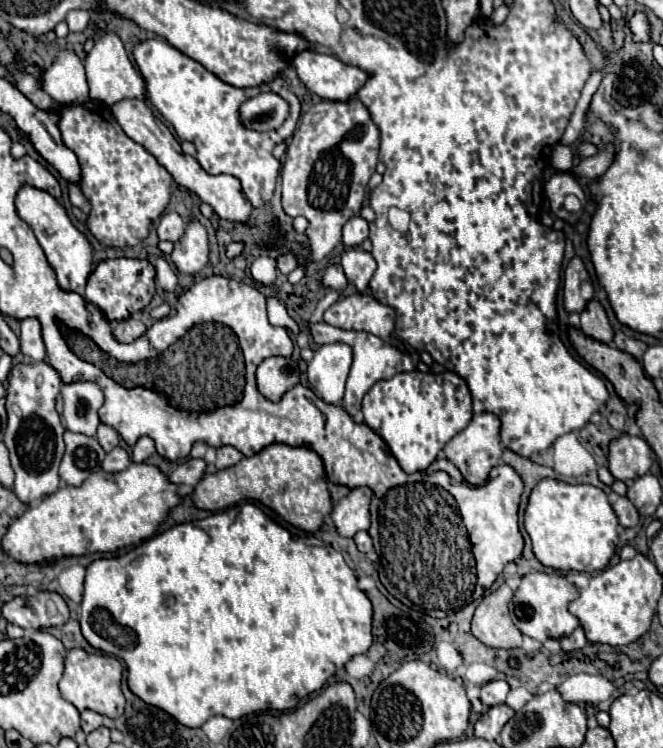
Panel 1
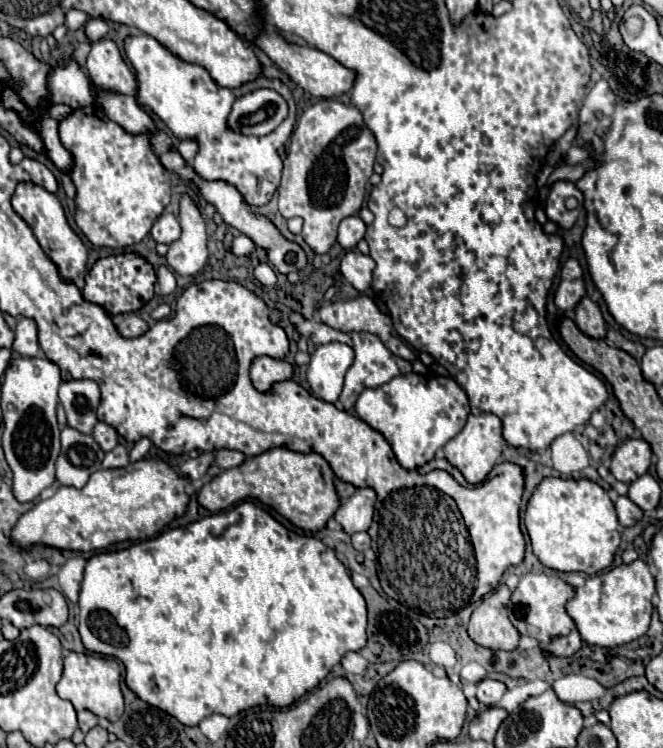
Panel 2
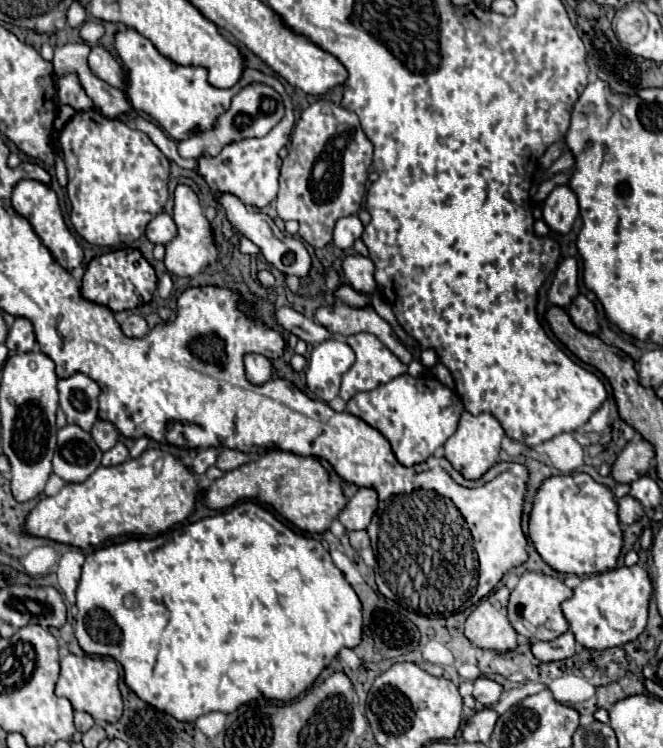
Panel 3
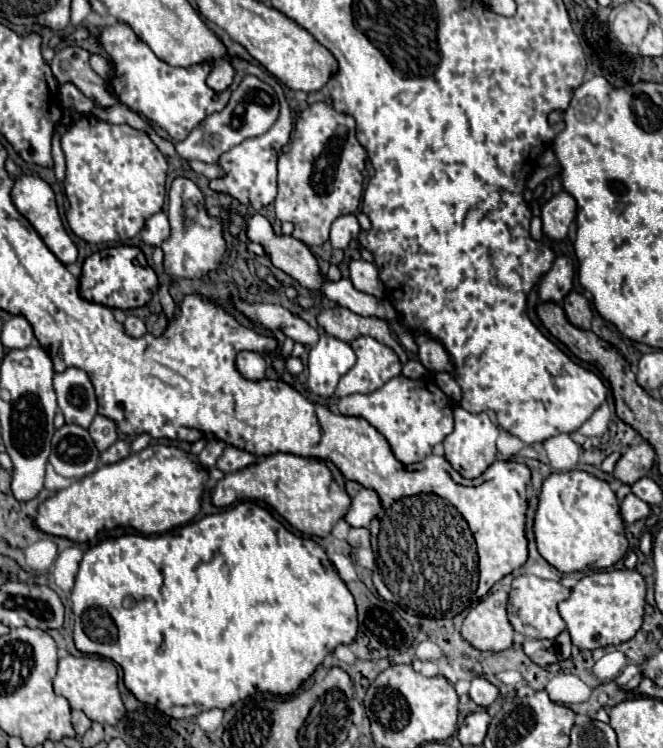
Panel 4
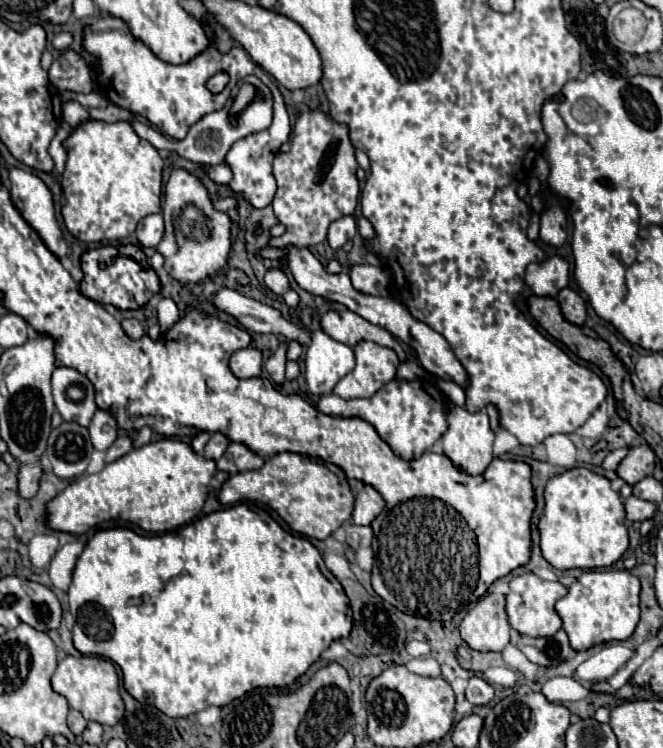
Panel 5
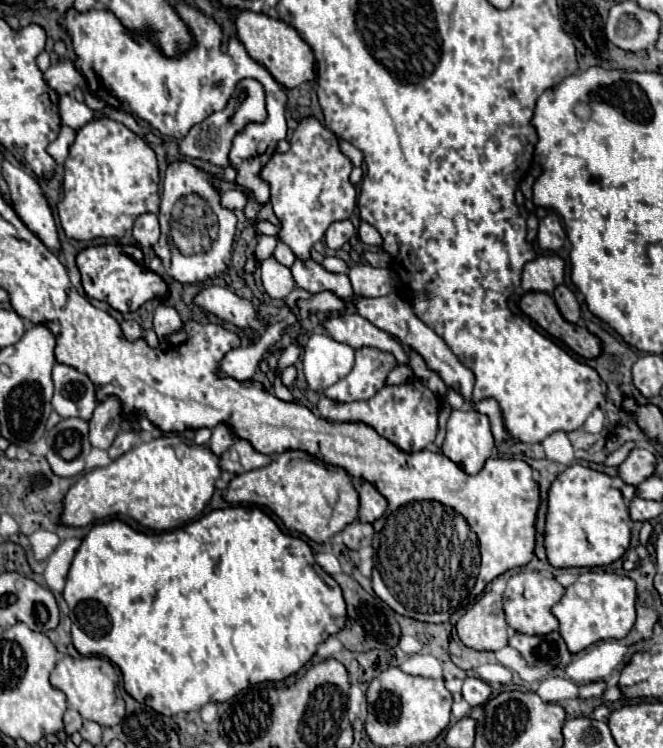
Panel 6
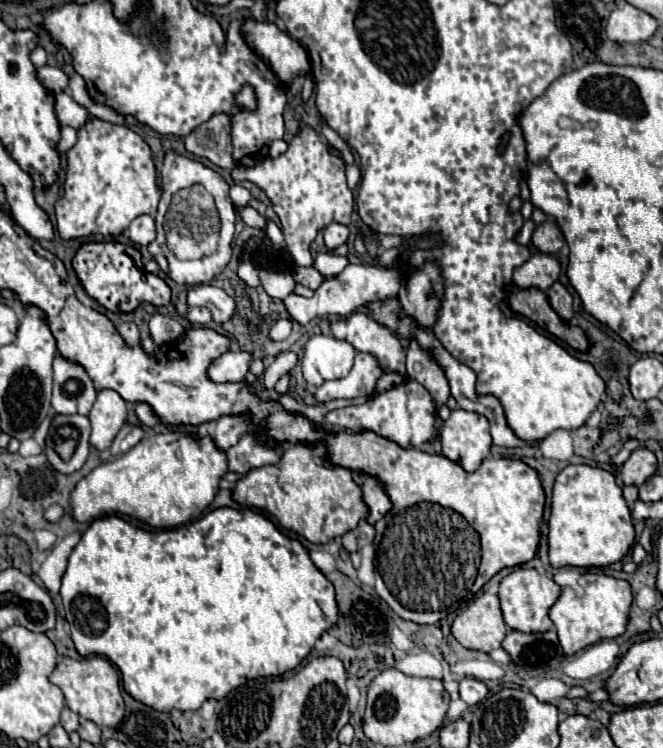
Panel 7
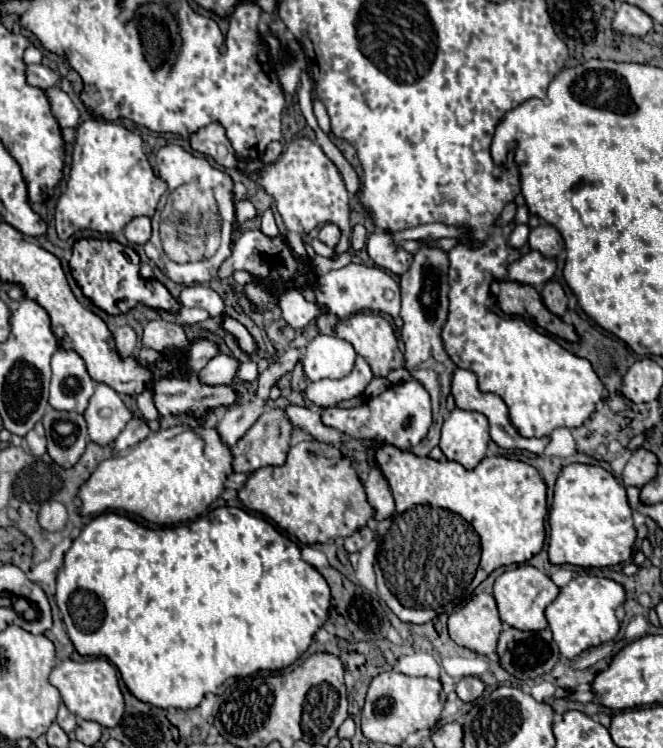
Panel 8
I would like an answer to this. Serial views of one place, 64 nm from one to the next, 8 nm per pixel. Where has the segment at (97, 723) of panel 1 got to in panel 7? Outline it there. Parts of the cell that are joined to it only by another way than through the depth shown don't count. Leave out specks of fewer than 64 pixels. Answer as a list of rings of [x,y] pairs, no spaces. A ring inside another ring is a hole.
[[[64,708],[62,710],[62,718],[60,718],[60,724],[64,726],[64,730],[66,732],[74,732],[74,730],[78,730],[78,726],[80,726],[80,722],[78,722],[80,718],[76,716],[76,712],[72,712],[70,708]]]

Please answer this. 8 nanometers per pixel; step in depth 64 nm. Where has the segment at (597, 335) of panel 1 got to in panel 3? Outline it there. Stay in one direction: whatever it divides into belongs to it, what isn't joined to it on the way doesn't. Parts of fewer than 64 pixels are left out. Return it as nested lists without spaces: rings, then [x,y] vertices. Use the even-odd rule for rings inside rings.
[[[584,294],[574,298],[574,302],[568,308],[568,314],[576,328],[580,328],[582,332],[588,332],[588,334],[598,334],[600,326],[598,326],[596,306]]]

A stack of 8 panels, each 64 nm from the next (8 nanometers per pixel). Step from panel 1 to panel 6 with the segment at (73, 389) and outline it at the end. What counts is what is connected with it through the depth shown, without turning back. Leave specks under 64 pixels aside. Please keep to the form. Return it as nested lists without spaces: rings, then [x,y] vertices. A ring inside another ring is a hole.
[[[56,364],[52,372],[54,398],[52,406],[62,418],[82,418],[90,420],[96,408],[94,384],[82,372],[72,366]]]

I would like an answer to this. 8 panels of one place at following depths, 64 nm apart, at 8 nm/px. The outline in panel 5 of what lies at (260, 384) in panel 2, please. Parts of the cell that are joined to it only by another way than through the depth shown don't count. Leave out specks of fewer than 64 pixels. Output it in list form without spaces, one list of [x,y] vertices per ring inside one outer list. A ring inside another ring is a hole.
[[[256,348],[236,350],[230,358],[230,370],[238,378],[256,378],[262,372],[262,354]]]

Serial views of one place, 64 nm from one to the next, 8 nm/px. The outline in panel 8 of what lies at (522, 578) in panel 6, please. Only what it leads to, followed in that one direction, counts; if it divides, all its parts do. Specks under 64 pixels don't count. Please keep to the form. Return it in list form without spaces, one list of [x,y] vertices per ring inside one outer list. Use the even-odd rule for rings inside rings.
[[[530,564],[518,566],[514,570],[506,570],[494,582],[494,598],[496,598],[502,622],[506,622],[512,628],[520,628],[520,630],[528,630],[528,632],[538,632],[548,626],[544,610],[548,608],[548,604],[552,604],[556,600],[558,592],[560,592],[560,588],[550,580],[550,576],[546,576],[544,572],[536,570]]]

